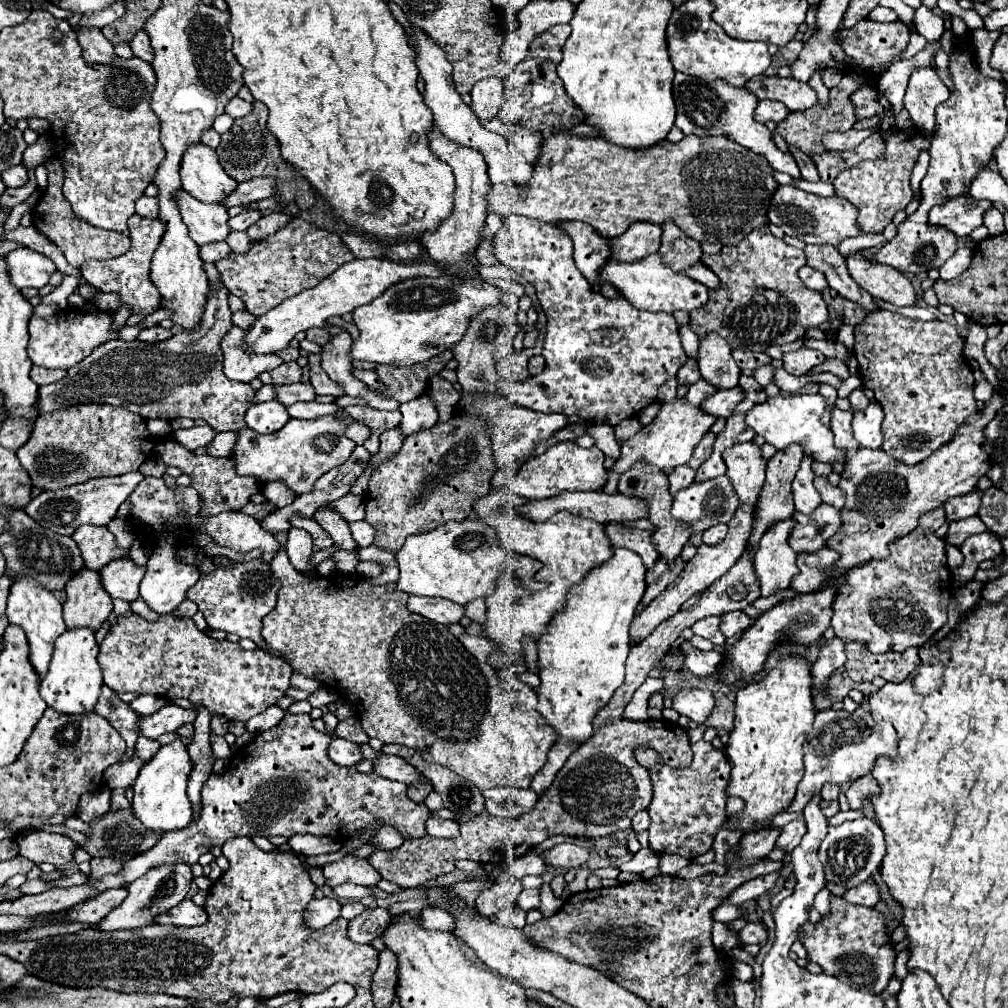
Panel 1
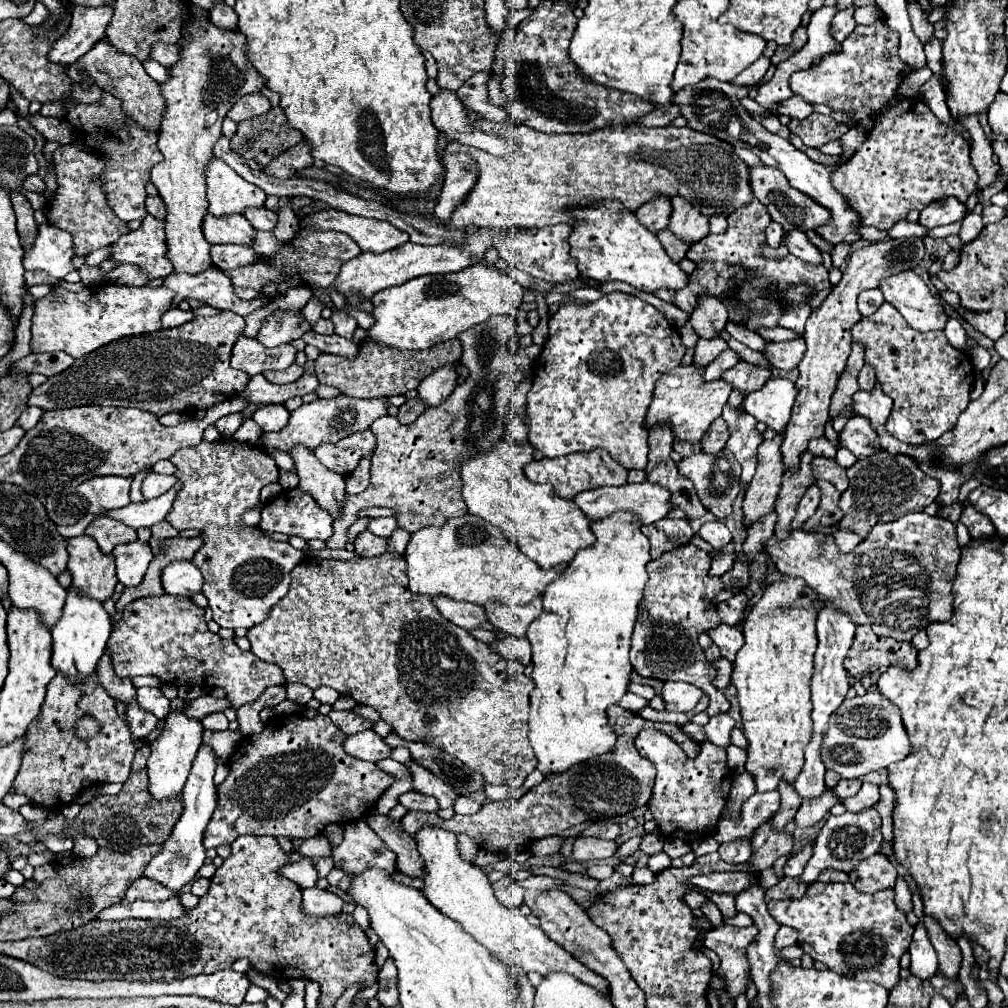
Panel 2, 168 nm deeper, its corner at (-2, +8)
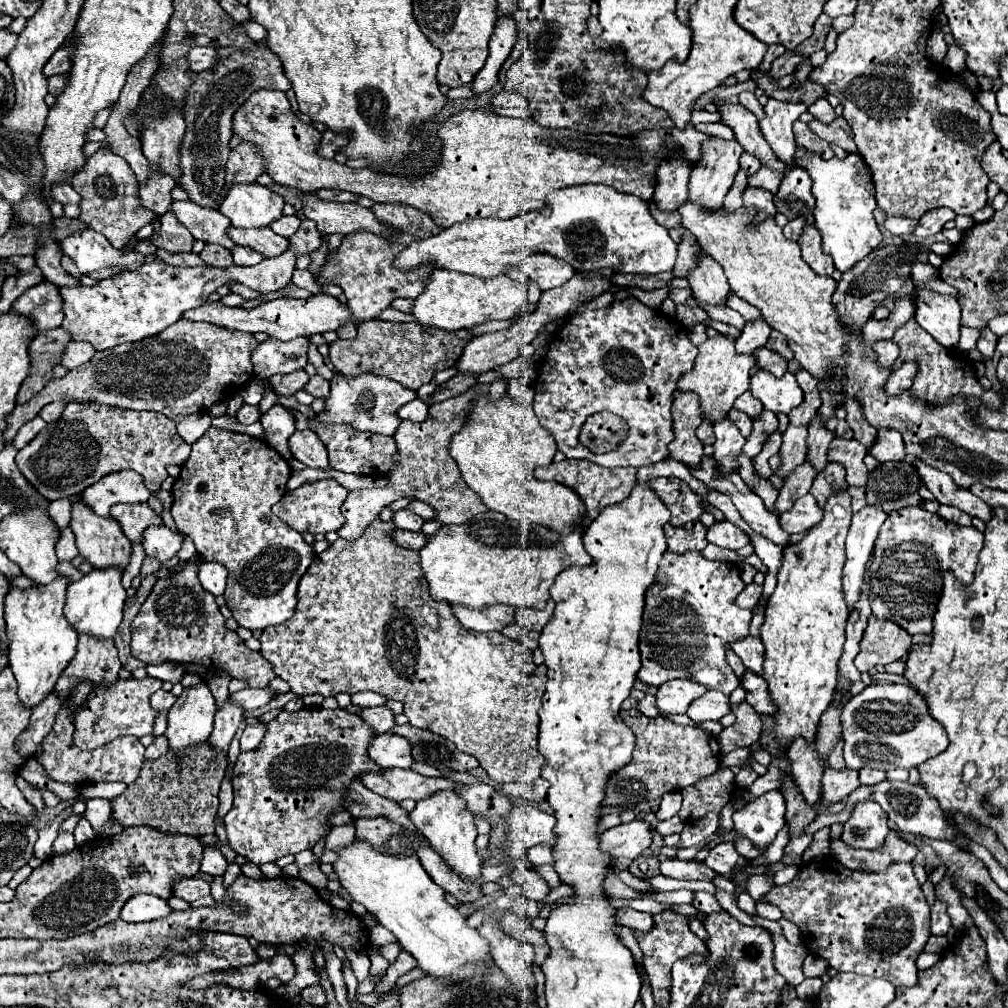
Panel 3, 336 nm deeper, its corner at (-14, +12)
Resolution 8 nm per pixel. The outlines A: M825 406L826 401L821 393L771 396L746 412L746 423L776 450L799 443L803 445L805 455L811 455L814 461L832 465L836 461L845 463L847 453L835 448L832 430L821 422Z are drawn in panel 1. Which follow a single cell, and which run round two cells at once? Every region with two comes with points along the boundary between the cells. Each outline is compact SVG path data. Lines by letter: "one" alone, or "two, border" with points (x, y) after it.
A: one

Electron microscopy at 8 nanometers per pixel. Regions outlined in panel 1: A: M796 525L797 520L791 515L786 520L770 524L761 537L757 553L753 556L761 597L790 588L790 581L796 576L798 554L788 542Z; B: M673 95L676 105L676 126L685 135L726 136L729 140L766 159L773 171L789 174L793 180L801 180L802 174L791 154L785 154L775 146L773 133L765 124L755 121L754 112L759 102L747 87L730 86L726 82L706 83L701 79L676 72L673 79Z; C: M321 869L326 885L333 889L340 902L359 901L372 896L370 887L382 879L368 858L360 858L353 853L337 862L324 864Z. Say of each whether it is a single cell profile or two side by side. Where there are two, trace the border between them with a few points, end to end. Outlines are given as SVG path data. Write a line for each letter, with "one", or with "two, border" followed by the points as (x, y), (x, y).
A: one
B: one
C: two, border (369, 887), (345, 882), (332, 888)

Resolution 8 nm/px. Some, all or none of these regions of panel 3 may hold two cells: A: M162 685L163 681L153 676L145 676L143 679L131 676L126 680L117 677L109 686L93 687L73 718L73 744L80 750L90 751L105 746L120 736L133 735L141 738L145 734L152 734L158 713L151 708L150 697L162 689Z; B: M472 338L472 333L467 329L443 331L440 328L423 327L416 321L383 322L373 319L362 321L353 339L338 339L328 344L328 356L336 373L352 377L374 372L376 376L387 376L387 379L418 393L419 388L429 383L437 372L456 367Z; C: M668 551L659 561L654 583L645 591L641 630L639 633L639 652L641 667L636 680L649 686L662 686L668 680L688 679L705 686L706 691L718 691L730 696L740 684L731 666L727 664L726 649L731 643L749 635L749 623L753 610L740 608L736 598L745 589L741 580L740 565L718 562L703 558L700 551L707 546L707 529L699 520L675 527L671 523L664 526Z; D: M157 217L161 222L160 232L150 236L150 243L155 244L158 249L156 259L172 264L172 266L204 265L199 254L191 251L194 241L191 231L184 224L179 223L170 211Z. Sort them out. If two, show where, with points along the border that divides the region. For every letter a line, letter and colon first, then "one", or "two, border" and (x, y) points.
A: one
B: one
C: two, border (667, 551), (675, 553), (683, 553), (688, 550), (699, 551)
D: two, border (158, 249), (164, 248), (171, 252), (190, 251)

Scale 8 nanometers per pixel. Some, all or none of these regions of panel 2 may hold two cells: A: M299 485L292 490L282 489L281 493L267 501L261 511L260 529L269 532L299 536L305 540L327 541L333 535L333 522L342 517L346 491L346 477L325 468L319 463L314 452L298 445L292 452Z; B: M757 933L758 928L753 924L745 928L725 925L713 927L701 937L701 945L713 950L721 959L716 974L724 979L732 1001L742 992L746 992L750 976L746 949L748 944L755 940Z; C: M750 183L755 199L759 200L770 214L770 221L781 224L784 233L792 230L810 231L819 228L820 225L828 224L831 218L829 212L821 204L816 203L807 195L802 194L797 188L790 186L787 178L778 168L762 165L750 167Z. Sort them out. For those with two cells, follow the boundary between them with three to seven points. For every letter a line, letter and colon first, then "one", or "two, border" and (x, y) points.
A: two, border (298, 486), (316, 503), (334, 520)
B: one
C: one

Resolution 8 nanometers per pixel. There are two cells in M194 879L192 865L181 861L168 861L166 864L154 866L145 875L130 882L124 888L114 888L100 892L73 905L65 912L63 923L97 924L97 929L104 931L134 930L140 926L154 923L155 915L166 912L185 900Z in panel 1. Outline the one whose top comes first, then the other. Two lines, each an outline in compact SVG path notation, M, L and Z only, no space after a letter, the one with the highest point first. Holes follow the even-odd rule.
M168 861L166 864L154 866L145 875L127 884L129 894L118 908L97 924L97 929L104 931L134 930L140 926L154 923L155 915L166 912L185 900L194 879L192 865L181 861Z
M127 886L100 892L100 895L90 897L90 899L73 905L69 912L65 912L63 923L98 924L112 910L118 908L127 899L128 894Z

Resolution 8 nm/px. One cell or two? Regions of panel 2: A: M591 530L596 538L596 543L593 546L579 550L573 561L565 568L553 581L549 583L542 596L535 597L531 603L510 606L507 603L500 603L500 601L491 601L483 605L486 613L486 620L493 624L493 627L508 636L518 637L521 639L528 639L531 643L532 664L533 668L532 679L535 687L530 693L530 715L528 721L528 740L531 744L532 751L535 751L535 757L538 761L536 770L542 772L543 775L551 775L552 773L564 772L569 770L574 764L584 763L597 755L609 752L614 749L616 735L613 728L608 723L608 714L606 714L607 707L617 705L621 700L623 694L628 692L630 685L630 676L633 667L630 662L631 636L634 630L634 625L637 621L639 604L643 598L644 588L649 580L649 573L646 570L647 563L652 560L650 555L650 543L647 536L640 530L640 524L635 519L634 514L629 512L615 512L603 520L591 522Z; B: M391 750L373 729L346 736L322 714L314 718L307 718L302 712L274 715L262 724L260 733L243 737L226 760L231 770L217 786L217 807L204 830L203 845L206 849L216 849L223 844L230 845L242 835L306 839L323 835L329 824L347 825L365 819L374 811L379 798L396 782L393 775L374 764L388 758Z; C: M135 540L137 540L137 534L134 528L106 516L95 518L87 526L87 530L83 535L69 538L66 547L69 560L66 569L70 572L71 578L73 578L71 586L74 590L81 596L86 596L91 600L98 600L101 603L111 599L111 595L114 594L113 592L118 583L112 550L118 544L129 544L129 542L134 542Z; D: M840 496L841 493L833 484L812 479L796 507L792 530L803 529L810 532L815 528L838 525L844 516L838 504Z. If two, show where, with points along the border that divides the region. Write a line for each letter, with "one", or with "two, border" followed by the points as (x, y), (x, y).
A: two, border (542, 596), (541, 611), (526, 629), (526, 638)
B: two, border (346, 736), (342, 742), (343, 749), (355, 758), (368, 760), (373, 763)
C: two, border (84, 534), (89, 535), (104, 553), (111, 555)
D: two, border (817, 481), (816, 484), (820, 492), (819, 502), (815, 511), (801, 525), (802, 528)

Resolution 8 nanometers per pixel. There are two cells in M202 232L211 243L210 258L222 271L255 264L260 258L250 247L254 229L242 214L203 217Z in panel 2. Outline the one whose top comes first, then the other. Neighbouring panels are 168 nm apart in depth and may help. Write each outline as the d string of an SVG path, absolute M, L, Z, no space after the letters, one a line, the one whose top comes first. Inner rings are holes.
M208 213L203 217L202 232L205 239L214 244L243 244L251 246L254 229L242 214L215 217Z
M214 244L210 249L210 258L214 267L226 271L255 264L260 257L251 247L243 244Z

